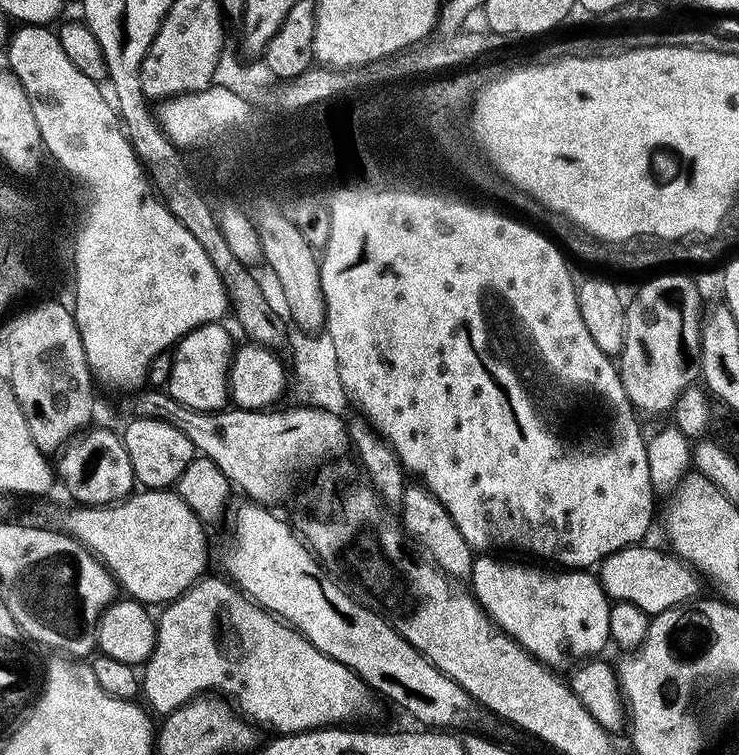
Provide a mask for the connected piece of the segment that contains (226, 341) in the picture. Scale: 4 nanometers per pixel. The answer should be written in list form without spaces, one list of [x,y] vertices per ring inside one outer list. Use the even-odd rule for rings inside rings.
[[[219,321],[201,324],[187,335],[181,336],[175,345],[172,373],[166,385],[166,392],[186,408],[215,412],[229,403],[234,345],[232,346],[232,336],[225,326],[225,323]]]

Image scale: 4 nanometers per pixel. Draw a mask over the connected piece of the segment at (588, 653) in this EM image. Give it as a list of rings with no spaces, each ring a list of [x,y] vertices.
[[[488,554],[473,559],[470,577],[471,591],[481,608],[488,613],[501,632],[507,632],[512,639],[533,656],[544,662],[552,660],[574,660],[596,658],[603,648],[610,644],[610,601],[604,593],[599,579],[588,570],[552,570],[543,572],[540,568],[515,568],[512,564],[499,564]]]

